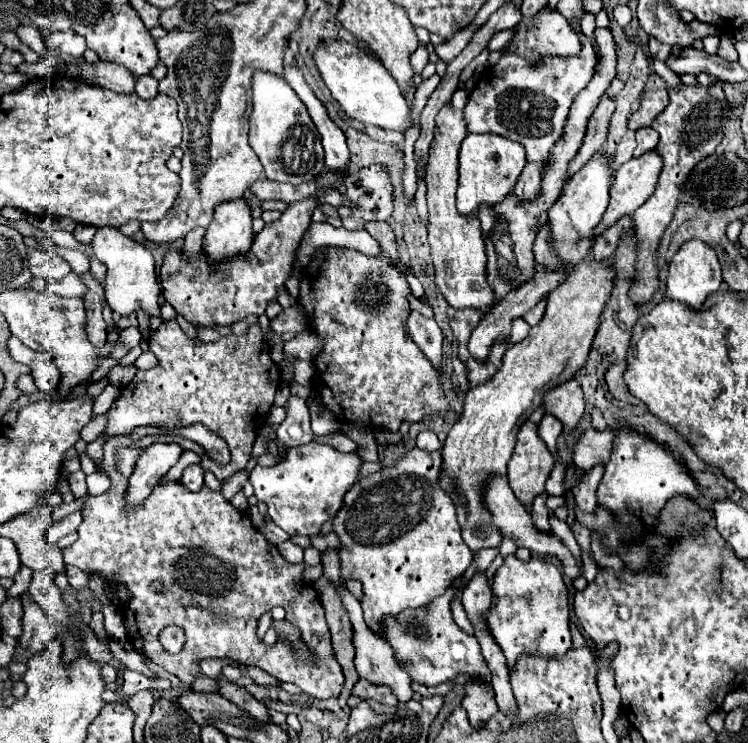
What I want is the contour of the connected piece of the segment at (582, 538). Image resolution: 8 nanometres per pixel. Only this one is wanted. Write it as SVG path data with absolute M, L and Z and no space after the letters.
M574 520L574 524L570 526L570 530L574 532L574 538L576 538L576 542L580 544L580 548L586 550L588 554L592 554L592 550L590 550L590 536L592 536L592 530L586 528L586 526L582 526L578 520Z

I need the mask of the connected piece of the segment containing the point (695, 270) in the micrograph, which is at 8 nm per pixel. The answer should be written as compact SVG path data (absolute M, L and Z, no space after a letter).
M690 240L680 246L680 250L674 254L668 266L668 278L666 278L666 296L670 300L686 302L692 308L700 308L710 292L716 292L722 284L722 270L718 264L718 256L712 246L700 242L700 240Z

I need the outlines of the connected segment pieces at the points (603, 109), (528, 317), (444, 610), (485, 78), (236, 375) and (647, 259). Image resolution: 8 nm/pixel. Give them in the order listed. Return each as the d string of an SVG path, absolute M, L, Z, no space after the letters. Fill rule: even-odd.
M604 94L594 110L594 114L590 116L588 120L588 126L586 126L586 136L584 136L584 144L580 148L580 152L576 154L576 158L572 160L570 164L570 176L574 172L578 172L602 146L604 146L604 136L606 136L606 128L608 128L608 120L612 116L616 108L616 102L614 98L610 98L608 94Z
M542 298L530 312L526 312L526 314L522 316L522 320L526 320L530 326L536 326L536 324L540 322L542 314L544 314L544 308L546 308L546 298Z
M449 587L444 596L432 600L430 604L412 608L412 610L404 610L404 612L400 612L400 616L388 618L382 624L384 632L380 632L380 636L392 646L396 664L410 676L412 682L418 682L424 686L438 686L438 684L456 680L458 674L464 674L470 680L478 678L480 682L490 686L490 668L482 656L476 636L466 634L452 620L450 600L458 592L460 590ZM458 642L464 646L462 652L458 650Z
M576 28L576 34L580 38L582 50L578 56L570 58L538 58L536 62L526 62L518 54L504 54L498 64L490 66L488 70L482 72L482 76L476 82L476 88L470 92L470 100L464 108L464 120L468 132L492 132L506 136L510 140L520 142L526 148L526 158L530 162L544 162L550 156L552 144L560 138L560 132L564 128L564 120L568 116L568 110L572 106L574 96L590 82L596 66L596 52L592 46L592 40L582 34L580 28Z
M164 320L148 340L150 350L156 354L160 364L152 370L136 372L134 380L120 392L104 414L108 422L106 432L88 444L86 454L100 468L104 444L112 436L132 434L140 426L156 426L176 432L178 428L198 422L208 430L214 430L230 446L232 460L228 466L216 466L203 449L195 452L203 455L200 466L205 471L212 472L220 482L226 482L252 458L252 444L262 422L260 410L264 408L266 420L266 412L272 408L274 394L280 386L280 368L270 358L270 346L264 340L260 324L250 324L248 332L242 336L230 334L206 344L200 338L190 338L176 320Z
M718 80L710 86L686 86L680 84L676 90L670 90L670 104L664 108L662 114L656 116L652 122L652 128L660 134L658 142L658 152L664 160L664 168L658 180L658 186L654 194L632 214L634 218L634 230L638 234L638 254L640 260L636 264L638 274L636 274L636 284L630 288L630 298L636 304L644 304L650 300L654 290L658 288L658 268L656 268L656 248L660 242L660 236L664 234L666 226L670 224L676 204L678 204L678 194L688 178L688 172L696 166L696 162L704 156L714 154L716 146L720 144L724 132L722 126L730 120L732 106L728 104L728 98L724 98L724 82Z

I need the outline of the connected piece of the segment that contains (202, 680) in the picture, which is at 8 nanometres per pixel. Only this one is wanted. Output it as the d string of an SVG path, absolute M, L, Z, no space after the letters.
M200 676L196 682L190 684L192 690L198 690L198 692L218 692L218 682L214 678L208 678L208 676Z

